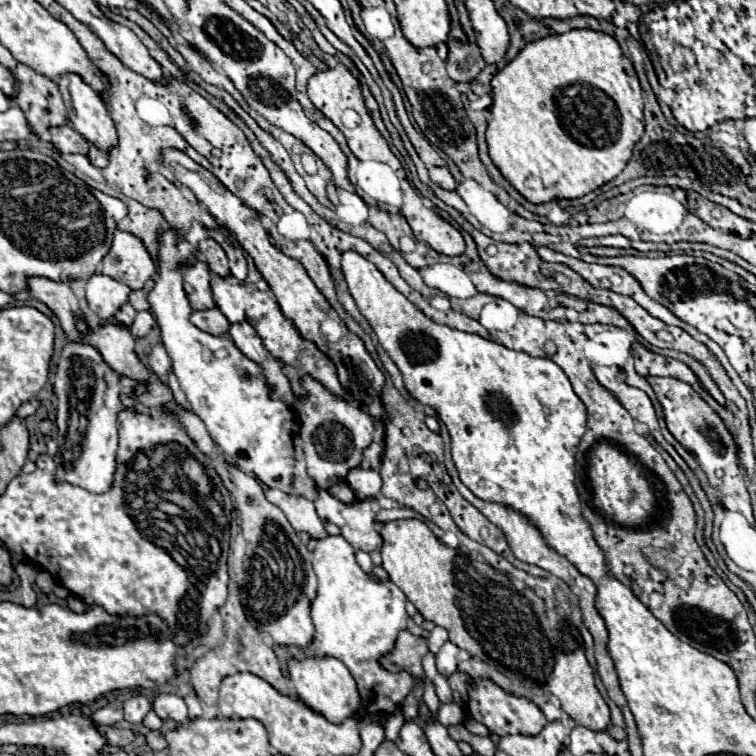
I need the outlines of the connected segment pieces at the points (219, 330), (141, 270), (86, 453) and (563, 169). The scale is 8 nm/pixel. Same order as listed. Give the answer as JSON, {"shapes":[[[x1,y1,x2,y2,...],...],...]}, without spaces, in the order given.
{"shapes":[[[218,308,194,312,192,318,190,318,190,322,194,322,196,328,200,328,200,330,212,334,212,336,222,336,222,334,226,334,230,330,228,318]],[[116,230,112,248,102,260,102,274,124,282,132,290,140,290,154,272,156,266,142,242,138,242,132,234]],[[66,344,62,350,54,394,58,396,58,452,54,456,58,464,56,478,76,484,88,492,106,492,116,470,118,426,116,414,122,410,118,398,120,382,118,374,102,362,102,356,92,346]],[[568,30,526,44,518,56,492,78,492,106,488,108,488,154,502,176,532,204,562,198,582,198,614,180,644,134,642,94,632,62,622,56,618,42,596,30]]]}

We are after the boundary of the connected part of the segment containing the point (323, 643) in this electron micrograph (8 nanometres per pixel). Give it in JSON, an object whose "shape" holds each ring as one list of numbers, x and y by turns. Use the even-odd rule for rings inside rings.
{"shape":[[342,536,318,540,318,546,312,552,312,566,318,576,318,594,312,602,316,634,304,648,304,654,334,656,342,660,356,680,362,698,356,716,380,716,380,720,386,722,400,710,414,684,414,678,408,672,392,674,378,664,378,658,394,648,398,632,406,630,406,596,394,582,366,574,354,558,354,548]]}

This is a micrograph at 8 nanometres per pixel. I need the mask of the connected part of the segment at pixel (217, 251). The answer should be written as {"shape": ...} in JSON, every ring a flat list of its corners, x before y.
{"shape":[[204,238,198,248,200,248,202,260,208,264,210,272,214,272,214,274,218,274,222,278,230,276,228,258,226,258,226,254,224,254,224,250,222,250,222,246,218,242,214,242,212,238]]}

